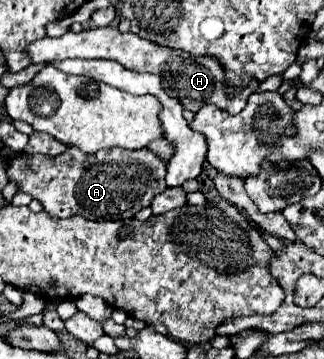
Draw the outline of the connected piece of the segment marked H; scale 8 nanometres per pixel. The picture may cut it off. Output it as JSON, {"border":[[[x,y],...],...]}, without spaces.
{"border":[[[95,28],[95,30],[83,30],[79,34],[67,32],[59,38],[43,38],[29,46],[29,54],[33,62],[51,62],[51,60],[65,60],[65,58],[105,58],[105,60],[117,60],[125,68],[137,70],[137,72],[153,72],[159,74],[163,80],[163,88],[169,96],[177,98],[183,108],[191,112],[199,112],[205,104],[215,104],[221,110],[227,110],[229,114],[237,114],[245,108],[249,94],[257,90],[257,82],[249,82],[245,90],[237,94],[225,94],[225,68],[217,58],[209,56],[191,56],[183,50],[169,50],[169,46],[157,46],[155,42],[145,42],[145,38],[137,38],[133,32],[119,32],[115,28]]]}

